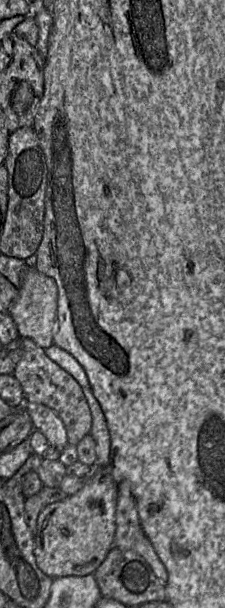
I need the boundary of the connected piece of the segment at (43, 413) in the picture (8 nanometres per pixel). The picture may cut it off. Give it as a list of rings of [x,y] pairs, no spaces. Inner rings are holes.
[[[25,402],[23,407],[32,419],[34,430],[40,431],[48,440],[48,448],[41,458],[59,460],[68,444],[63,421],[54,410],[45,405]]]

